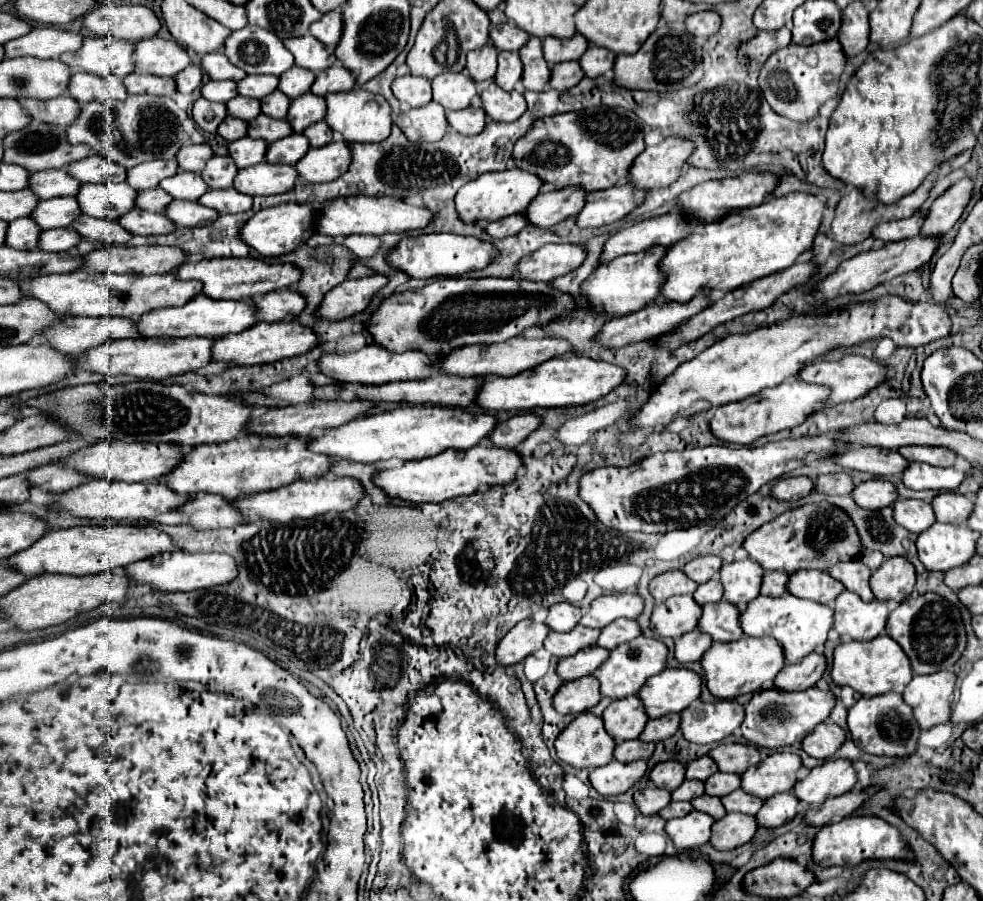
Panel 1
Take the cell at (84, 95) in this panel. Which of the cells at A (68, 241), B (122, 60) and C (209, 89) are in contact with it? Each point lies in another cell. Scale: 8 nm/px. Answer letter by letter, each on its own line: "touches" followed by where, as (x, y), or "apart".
A: apart
B: touches (88, 73)
C: apart

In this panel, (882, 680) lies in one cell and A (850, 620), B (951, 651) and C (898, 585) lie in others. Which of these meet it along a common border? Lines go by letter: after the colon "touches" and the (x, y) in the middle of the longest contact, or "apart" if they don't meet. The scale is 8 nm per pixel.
A: touches (875, 637)
B: touches (902, 650)
C: apart

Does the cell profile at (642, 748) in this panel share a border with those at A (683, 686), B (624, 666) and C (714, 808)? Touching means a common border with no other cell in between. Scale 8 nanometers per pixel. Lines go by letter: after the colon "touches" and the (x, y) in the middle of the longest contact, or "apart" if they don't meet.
A: apart
B: apart
C: apart

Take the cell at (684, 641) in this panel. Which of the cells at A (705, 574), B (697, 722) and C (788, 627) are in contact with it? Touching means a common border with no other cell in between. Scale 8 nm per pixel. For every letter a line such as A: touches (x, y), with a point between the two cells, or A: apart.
A: apart
B: apart
C: apart

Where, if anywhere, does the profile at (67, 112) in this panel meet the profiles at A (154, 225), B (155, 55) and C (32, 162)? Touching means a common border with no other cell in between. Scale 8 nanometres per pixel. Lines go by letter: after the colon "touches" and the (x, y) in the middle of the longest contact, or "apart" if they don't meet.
A: apart
B: apart
C: touches (48, 122)

